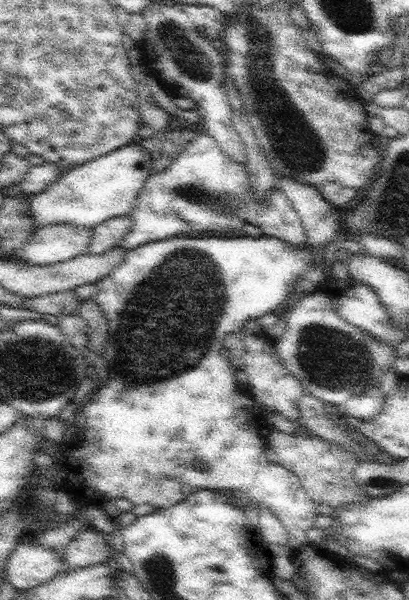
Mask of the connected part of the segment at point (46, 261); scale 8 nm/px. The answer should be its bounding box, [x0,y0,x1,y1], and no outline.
[17,222,93,266]

